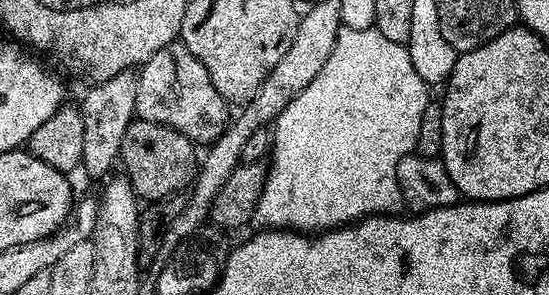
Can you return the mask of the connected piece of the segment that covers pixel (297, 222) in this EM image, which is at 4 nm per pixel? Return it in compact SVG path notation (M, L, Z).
M340 26L339 36L335 42L333 53L325 61L324 67L301 93L297 93L284 111L275 118L273 122L273 154L271 159L271 172L268 170L265 175L263 192L255 200L255 209L253 212L254 222L263 229L286 229L292 233L298 231L317 231L317 233L328 232L334 228L350 225L358 220L365 219L369 215L394 216L398 207L404 206L401 197L401 189L397 181L397 165L406 157L415 151L415 142L417 141L417 129L421 129L421 117L425 113L429 102L428 84L417 77L413 69L413 61L409 57L406 46L397 41L389 41L381 32L376 31L374 27L369 29L349 29Z

